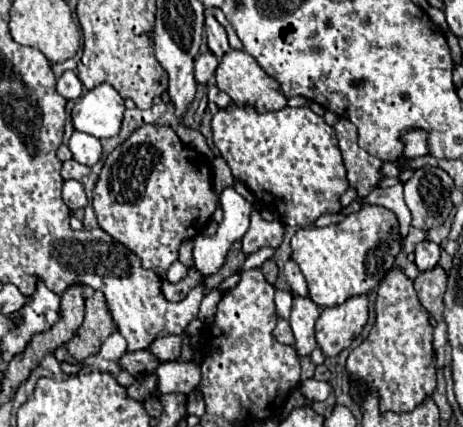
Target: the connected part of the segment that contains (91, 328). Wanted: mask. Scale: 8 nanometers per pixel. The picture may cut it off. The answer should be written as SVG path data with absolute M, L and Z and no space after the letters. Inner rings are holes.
M94 292L88 300L86 300L86 314L84 314L84 322L76 332L76 338L72 338L66 344L66 352L70 356L72 362L82 362L92 354L98 354L100 344L112 334L116 332L116 324L112 320L112 314L104 302L104 294L102 292Z

